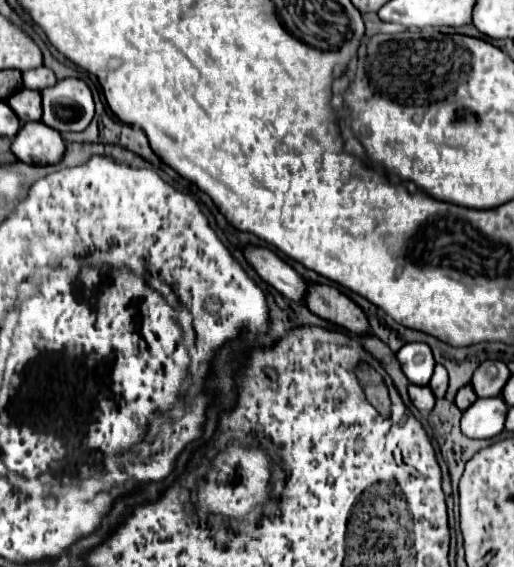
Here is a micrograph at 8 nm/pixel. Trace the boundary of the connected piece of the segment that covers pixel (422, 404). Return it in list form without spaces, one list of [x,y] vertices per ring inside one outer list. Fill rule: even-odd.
[[[408,386],[408,396],[410,402],[420,410],[420,412],[430,412],[434,408],[434,394],[430,390],[430,386]]]

